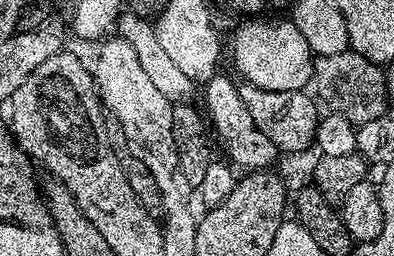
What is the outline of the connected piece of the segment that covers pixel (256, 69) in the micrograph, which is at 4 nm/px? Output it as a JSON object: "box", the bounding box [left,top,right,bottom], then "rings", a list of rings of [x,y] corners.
{"box":[232,19,314,91],"rings":[[[248,19],[245,25],[236,29],[232,37],[232,61],[243,80],[254,87],[262,87],[262,91],[304,91],[309,88],[312,79],[312,62],[314,54],[310,43],[306,43],[306,35],[298,31],[291,19],[284,21],[264,21],[268,19]]]}

